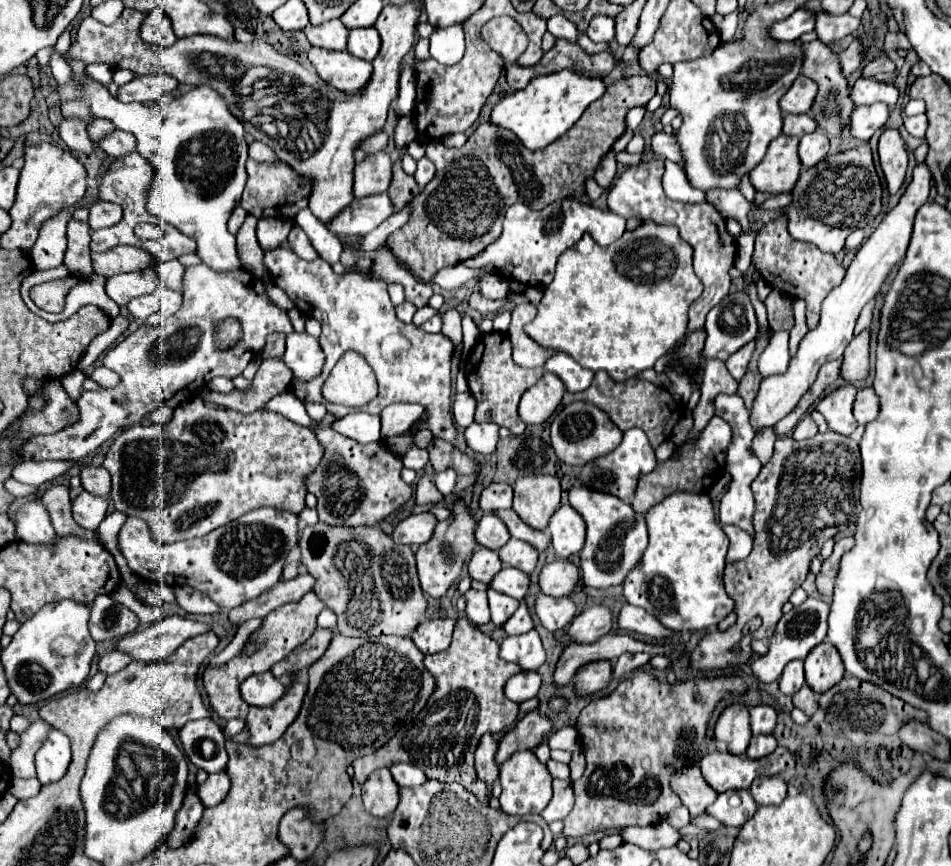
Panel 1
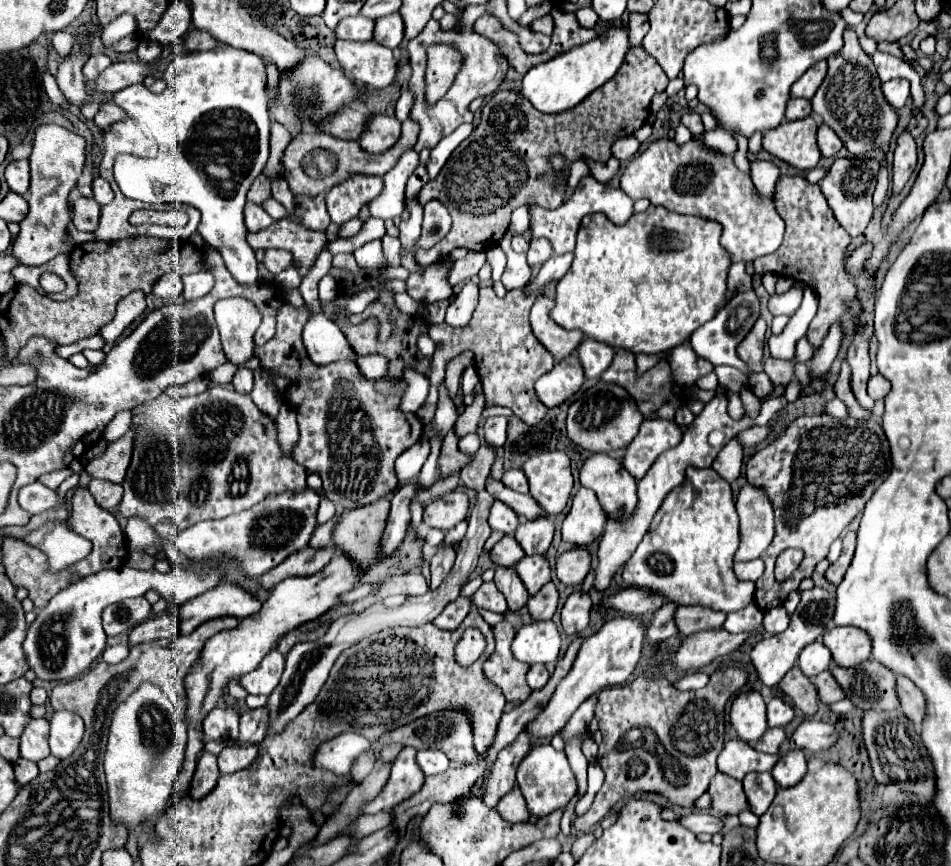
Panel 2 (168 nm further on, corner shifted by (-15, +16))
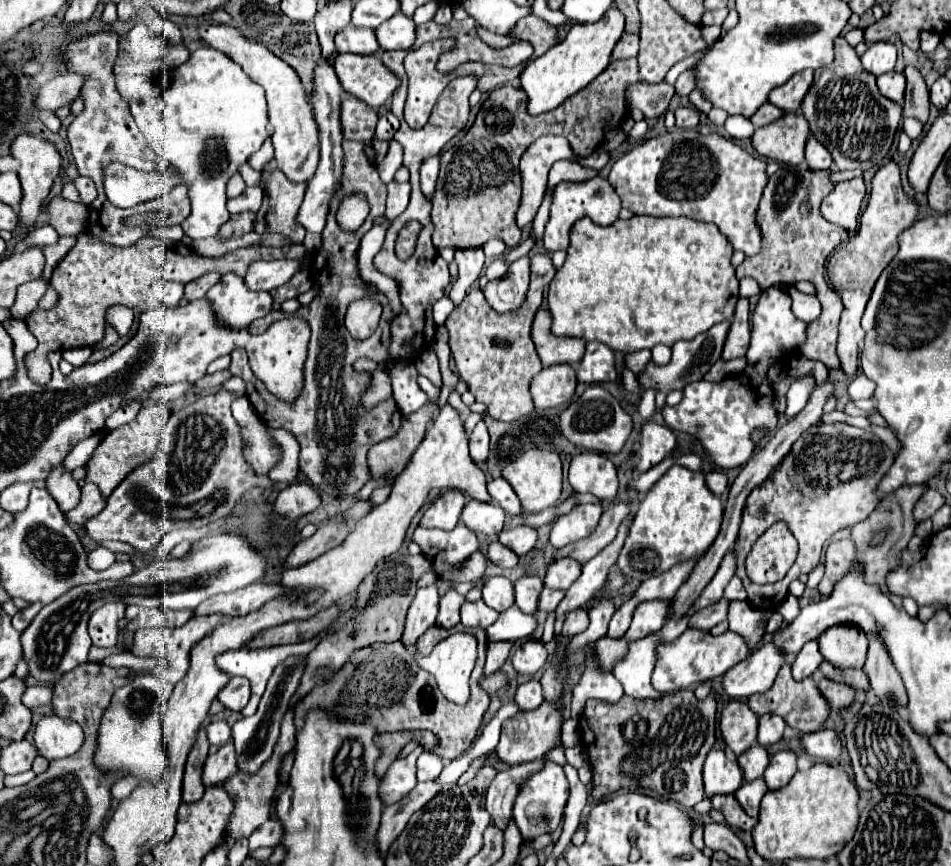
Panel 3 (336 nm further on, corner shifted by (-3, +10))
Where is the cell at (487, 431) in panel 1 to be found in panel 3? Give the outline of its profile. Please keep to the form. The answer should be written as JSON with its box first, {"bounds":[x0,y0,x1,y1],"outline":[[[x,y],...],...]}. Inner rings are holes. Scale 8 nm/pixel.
{"bounds":[470,422,488,462],"outline":[[[478,422],[470,434],[470,456],[474,462],[484,462],[488,458],[488,428],[484,422]]]}

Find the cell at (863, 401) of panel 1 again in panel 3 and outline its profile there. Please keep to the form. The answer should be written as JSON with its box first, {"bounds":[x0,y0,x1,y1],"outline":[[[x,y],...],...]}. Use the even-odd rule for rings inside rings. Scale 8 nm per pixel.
{"bounds":[848,374,874,400],"outline":[[[864,374],[854,376],[854,380],[848,386],[848,396],[850,400],[862,400],[862,398],[872,398],[874,396],[874,382],[870,378],[866,378]]]}

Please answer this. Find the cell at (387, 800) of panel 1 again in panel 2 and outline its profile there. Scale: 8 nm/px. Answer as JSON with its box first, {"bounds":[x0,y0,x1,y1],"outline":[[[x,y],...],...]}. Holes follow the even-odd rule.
{"bounds":[364,748,424,814],"outline":[[[402,748],[398,758],[392,764],[390,778],[382,792],[364,808],[364,814],[376,814],[380,810],[390,810],[400,800],[410,798],[424,784],[424,774],[416,764],[416,748]]]}

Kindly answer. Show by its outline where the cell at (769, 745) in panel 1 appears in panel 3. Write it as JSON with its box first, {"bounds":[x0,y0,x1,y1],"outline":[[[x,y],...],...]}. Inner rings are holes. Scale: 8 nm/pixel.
{"bounds":[738,744,768,782],"outline":[[[754,744],[752,748],[748,748],[740,758],[738,758],[738,766],[742,768],[742,774],[746,778],[746,782],[752,782],[756,778],[760,778],[768,766],[768,752],[766,748],[762,748],[760,744]]]}

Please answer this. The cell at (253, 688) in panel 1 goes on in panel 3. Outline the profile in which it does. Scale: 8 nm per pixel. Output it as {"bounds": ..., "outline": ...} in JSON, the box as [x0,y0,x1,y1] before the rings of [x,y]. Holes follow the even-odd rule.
{"bounds":[218,678,250,712],"outline":[[[230,678],[230,682],[220,690],[218,700],[232,712],[242,712],[250,700],[250,686],[246,678]]]}

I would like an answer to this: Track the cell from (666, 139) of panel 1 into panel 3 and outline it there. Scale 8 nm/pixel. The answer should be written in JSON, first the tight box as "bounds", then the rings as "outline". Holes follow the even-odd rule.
{"bounds":[676,106,700,130],"outline":[[[680,106],[676,110],[676,126],[682,128],[682,130],[688,130],[688,128],[696,128],[700,122],[700,112],[692,106]]]}

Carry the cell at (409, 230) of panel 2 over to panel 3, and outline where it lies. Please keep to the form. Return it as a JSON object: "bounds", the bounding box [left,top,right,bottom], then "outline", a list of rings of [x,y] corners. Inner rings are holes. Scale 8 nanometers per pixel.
{"bounds":[386,180,410,220],"outline":[[[392,180],[388,184],[388,202],[386,202],[386,218],[394,220],[396,216],[400,216],[410,200],[410,182],[406,184],[398,184],[396,180]]]}

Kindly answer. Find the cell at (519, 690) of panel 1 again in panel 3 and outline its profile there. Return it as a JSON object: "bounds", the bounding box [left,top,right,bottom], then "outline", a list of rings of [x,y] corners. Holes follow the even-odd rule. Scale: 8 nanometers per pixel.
{"bounds":[514,678,544,712],"outline":[[[530,678],[526,682],[522,682],[516,690],[514,702],[518,706],[520,712],[528,712],[528,710],[536,710],[536,706],[540,706],[544,702],[542,698],[542,686],[536,678]]]}

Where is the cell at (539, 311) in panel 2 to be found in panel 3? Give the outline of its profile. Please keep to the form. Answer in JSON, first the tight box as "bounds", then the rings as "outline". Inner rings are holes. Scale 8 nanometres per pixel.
{"bounds":[532,306,586,366],"outline":[[[542,306],[536,312],[534,326],[532,326],[532,340],[536,344],[538,356],[542,360],[542,366],[554,366],[554,364],[578,364],[586,350],[586,340],[580,338],[560,338],[550,332],[550,312],[546,306]]]}

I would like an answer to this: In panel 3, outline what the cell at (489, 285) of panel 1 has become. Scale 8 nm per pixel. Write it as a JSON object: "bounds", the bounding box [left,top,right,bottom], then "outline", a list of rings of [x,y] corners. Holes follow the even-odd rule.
{"bounds":[482,256,530,314],"outline":[[[522,256],[510,264],[508,272],[502,278],[488,282],[482,288],[482,292],[488,304],[496,312],[504,314],[504,312],[518,310],[524,304],[528,284],[530,284],[530,258]]]}

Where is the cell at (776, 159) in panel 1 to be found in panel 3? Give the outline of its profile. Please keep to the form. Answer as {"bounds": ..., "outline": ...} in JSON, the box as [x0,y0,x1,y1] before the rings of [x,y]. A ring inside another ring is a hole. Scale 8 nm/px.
{"bounds":[752,112,810,166],"outline":[[[786,112],[776,122],[758,128],[752,136],[752,146],[764,158],[798,166],[804,162],[804,144],[808,136],[810,128],[806,118]]]}

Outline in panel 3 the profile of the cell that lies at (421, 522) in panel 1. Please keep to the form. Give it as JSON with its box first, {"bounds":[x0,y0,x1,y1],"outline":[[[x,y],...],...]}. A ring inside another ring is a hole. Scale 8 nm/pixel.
{"bounds":[420,490,466,530],"outline":[[[446,490],[424,512],[424,516],[420,520],[420,526],[452,530],[460,520],[460,512],[464,508],[464,500],[466,498],[464,498],[464,494],[460,490]]]}

